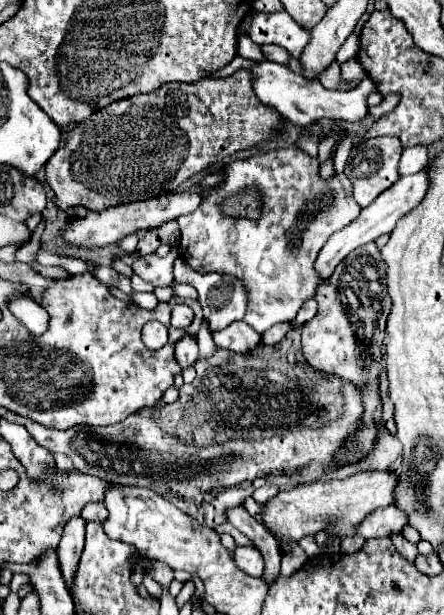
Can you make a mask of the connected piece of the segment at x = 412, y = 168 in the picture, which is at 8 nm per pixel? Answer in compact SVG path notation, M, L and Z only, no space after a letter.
M412 146L404 148L404 154L400 158L400 176L414 174L418 170L424 170L428 166L428 152L424 146Z

